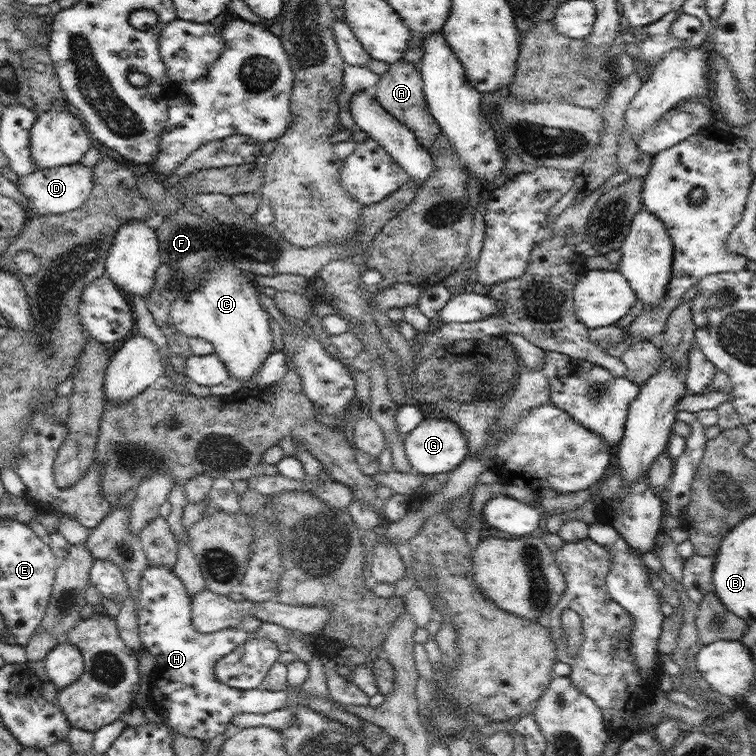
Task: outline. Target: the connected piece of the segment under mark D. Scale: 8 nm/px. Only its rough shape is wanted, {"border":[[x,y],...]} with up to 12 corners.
{"border":[[77,162],[18,178],[30,214],[88,200],[93,169]]}

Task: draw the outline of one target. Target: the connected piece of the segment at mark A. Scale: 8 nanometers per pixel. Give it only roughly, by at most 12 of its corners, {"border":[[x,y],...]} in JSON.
{"border":[[402,59],[378,80],[384,110],[429,149],[441,128],[418,64]]}

